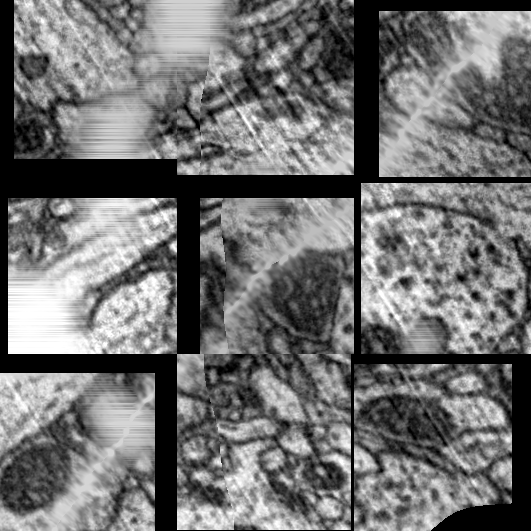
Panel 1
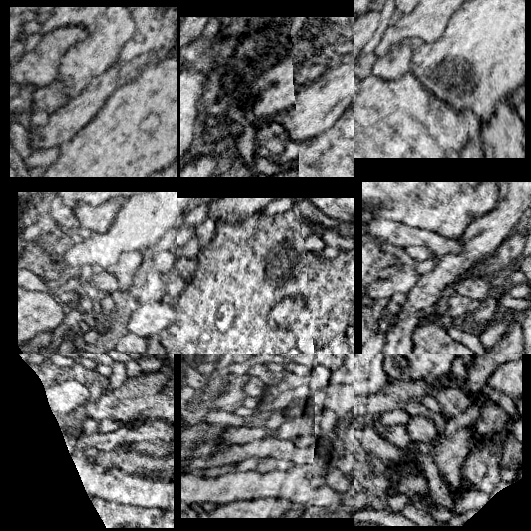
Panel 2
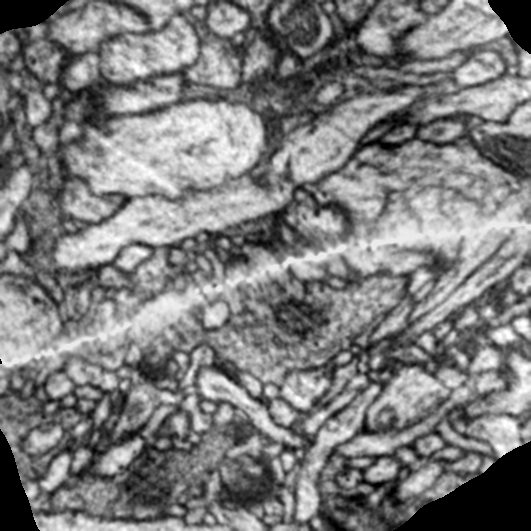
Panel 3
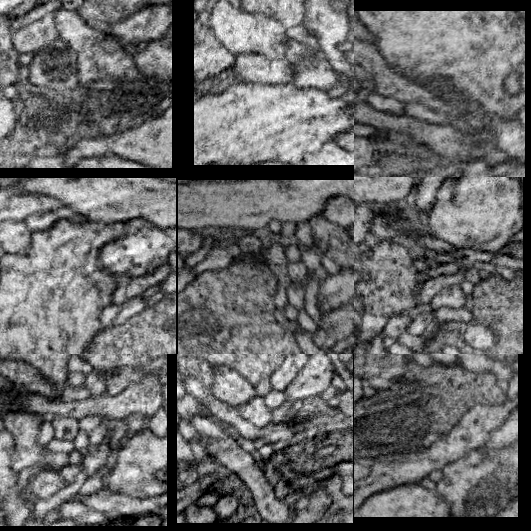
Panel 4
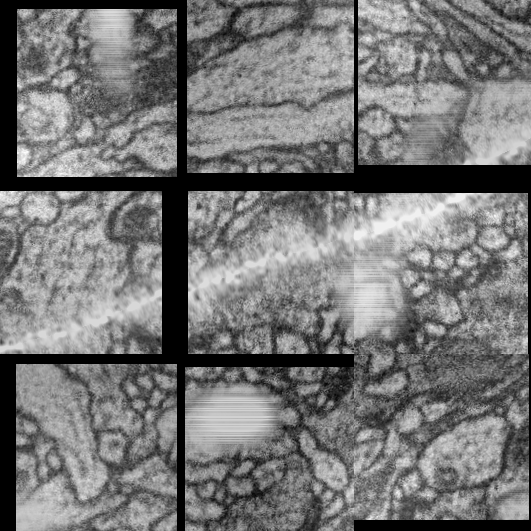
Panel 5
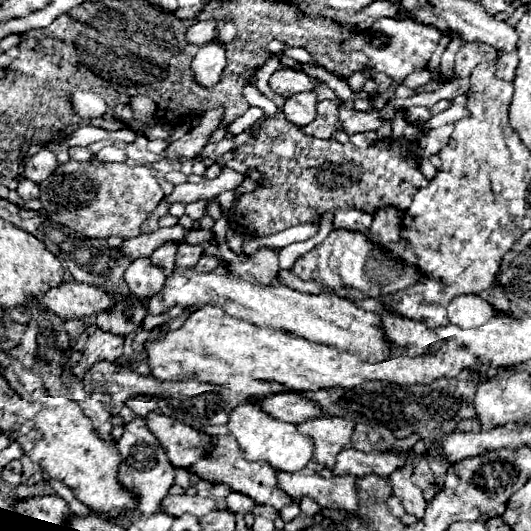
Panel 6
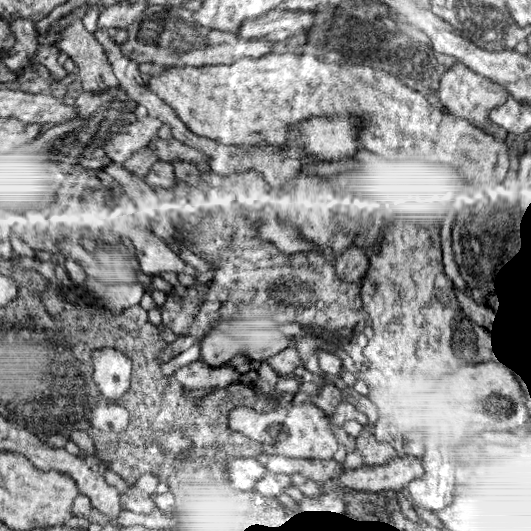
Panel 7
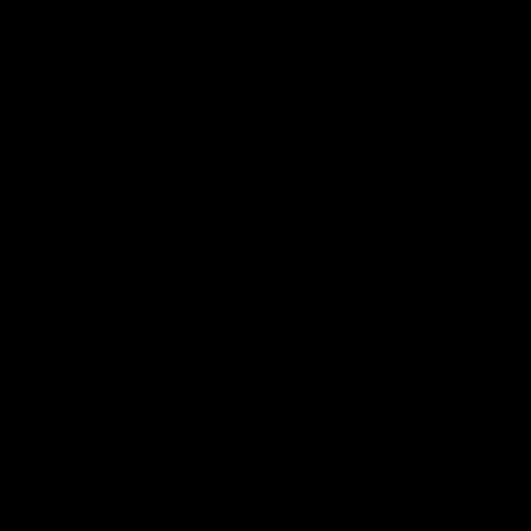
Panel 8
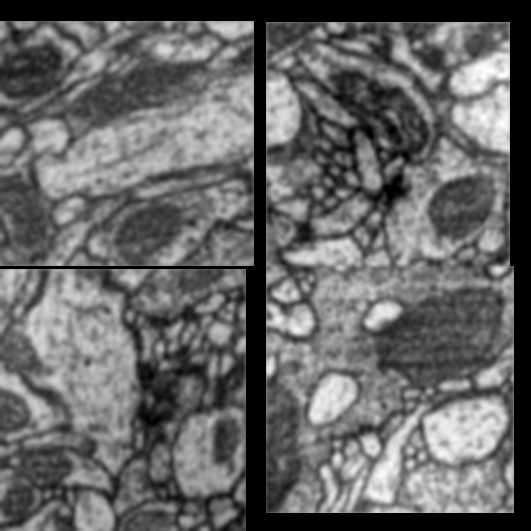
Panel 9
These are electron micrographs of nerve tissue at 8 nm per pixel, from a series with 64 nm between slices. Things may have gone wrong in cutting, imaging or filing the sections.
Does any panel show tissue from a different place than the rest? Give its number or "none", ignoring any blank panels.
1

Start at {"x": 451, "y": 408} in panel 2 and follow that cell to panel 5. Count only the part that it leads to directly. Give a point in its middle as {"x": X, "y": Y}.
{"x": 206, "y": 491}

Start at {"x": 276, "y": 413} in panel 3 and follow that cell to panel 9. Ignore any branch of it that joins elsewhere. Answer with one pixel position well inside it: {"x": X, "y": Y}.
{"x": 299, "y": 321}

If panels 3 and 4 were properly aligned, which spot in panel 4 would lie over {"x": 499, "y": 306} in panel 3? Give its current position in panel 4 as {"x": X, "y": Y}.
{"x": 27, "y": 441}

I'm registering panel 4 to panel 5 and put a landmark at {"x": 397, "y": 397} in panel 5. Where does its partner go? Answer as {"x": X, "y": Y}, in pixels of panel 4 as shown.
{"x": 334, "y": 464}

